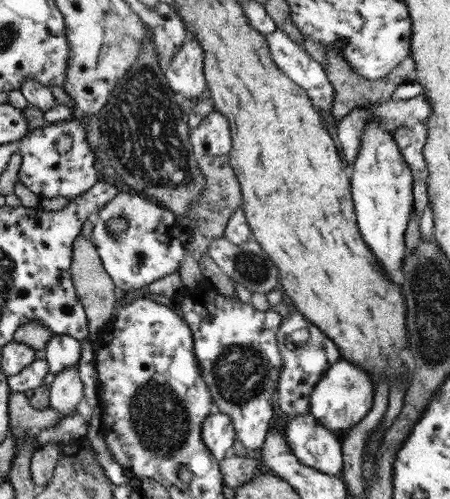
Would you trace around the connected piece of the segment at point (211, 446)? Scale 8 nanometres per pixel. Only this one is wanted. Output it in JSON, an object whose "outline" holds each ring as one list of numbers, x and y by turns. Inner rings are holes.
{"outline":[[215,410,201,424,201,436,210,453,218,461,231,454,230,447,237,439,237,435,230,416]]}

